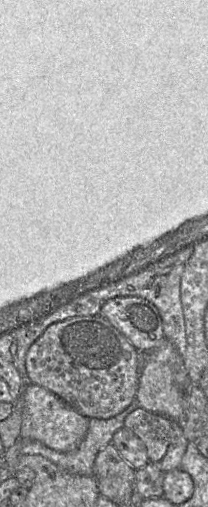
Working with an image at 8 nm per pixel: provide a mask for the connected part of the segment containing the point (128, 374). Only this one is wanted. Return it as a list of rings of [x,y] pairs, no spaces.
[[[100,314],[77,316],[49,325],[28,349],[25,368],[28,383],[47,389],[80,415],[109,419],[135,399],[139,351]]]

